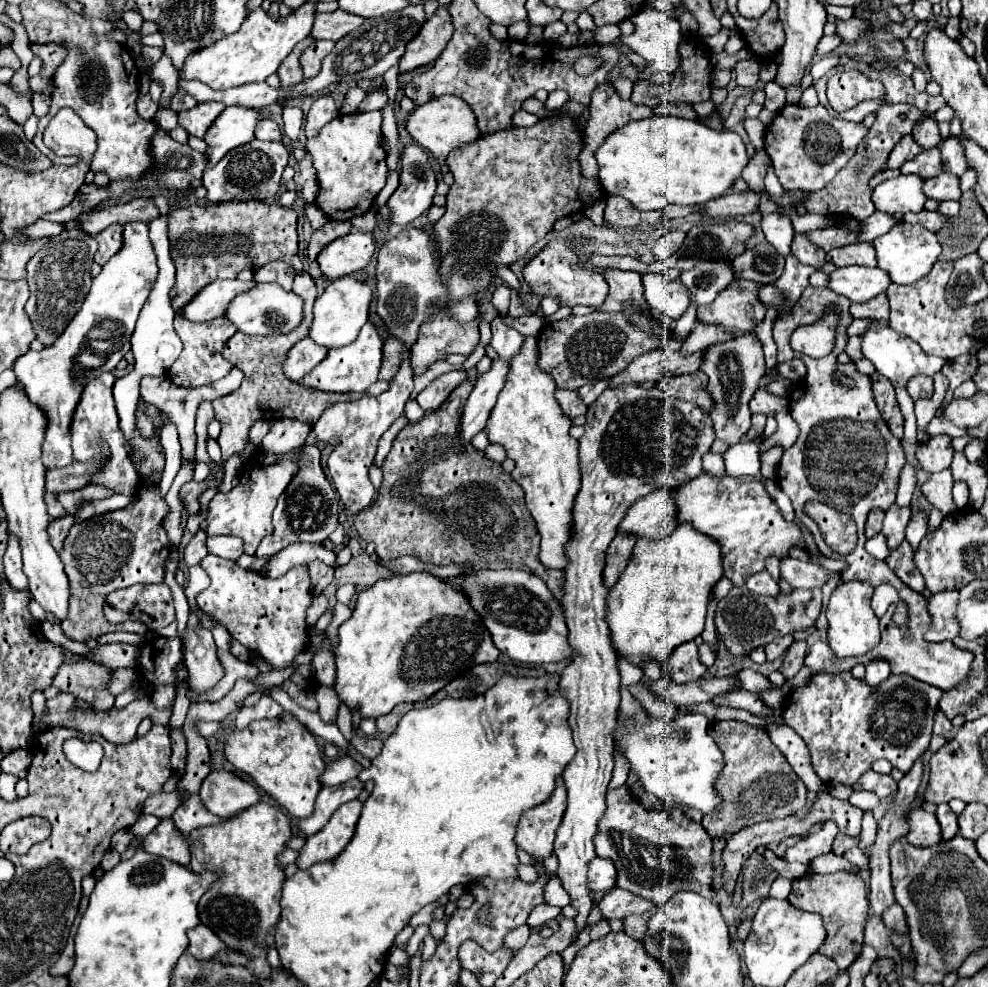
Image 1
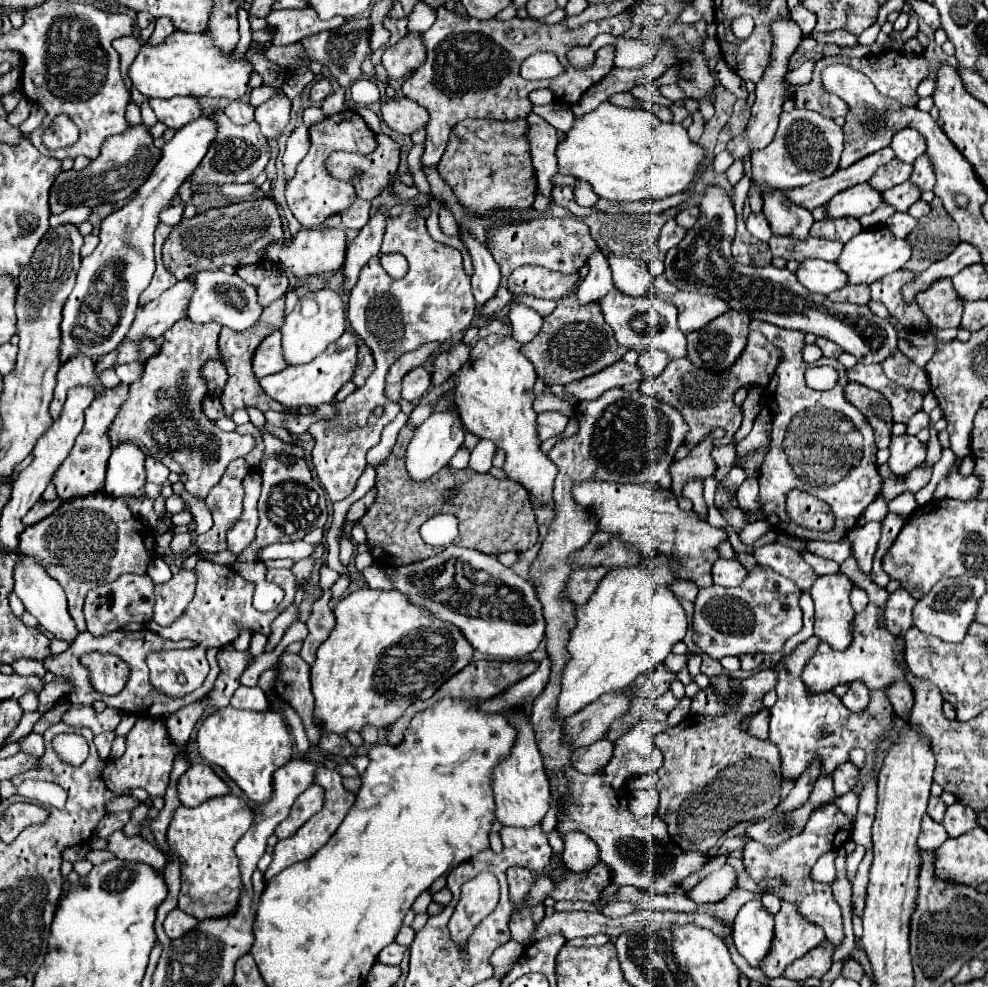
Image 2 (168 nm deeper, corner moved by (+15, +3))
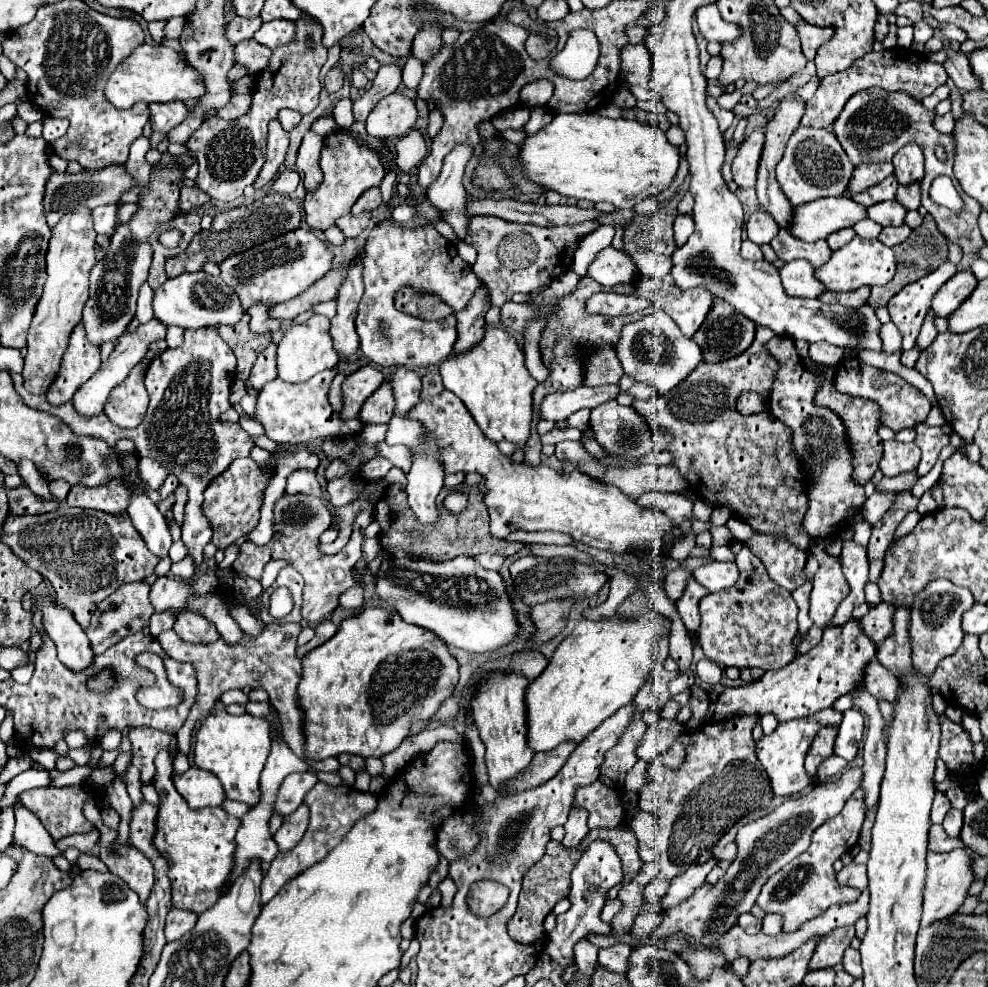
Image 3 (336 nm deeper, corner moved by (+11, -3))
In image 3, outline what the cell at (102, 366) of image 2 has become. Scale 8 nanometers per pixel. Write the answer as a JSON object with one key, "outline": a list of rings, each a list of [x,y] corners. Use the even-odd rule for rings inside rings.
{"outline":[[[155,318],[153,320],[149,320],[147,324],[139,324],[133,332],[129,332],[129,334],[123,334],[121,338],[119,338],[119,344],[115,346],[115,350],[111,352],[111,356],[101,364],[101,368],[73,394],[73,408],[77,410],[77,414],[81,414],[81,416],[97,416],[97,412],[103,412],[103,406],[105,406],[105,400],[107,400],[107,396],[109,396],[109,392],[117,386],[117,384],[121,384],[123,380],[125,380],[125,376],[135,368],[135,364],[139,364],[143,358],[145,358],[145,354],[147,354],[147,350],[149,350],[149,346],[153,344],[153,342],[157,342],[157,340],[165,340],[165,334],[167,334],[167,328],[165,328],[165,324],[159,324]]]}

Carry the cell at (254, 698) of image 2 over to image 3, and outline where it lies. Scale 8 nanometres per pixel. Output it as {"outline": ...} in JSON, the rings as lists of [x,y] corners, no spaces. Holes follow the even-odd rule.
{"outline":[[[229,690],[221,696],[221,702],[227,706],[227,704],[241,704],[245,706],[249,702],[249,696],[243,692],[243,690]]]}

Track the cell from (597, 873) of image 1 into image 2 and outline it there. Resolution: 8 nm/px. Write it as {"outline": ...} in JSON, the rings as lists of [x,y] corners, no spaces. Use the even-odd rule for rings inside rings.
{"outline":[[[567,832],[563,838],[563,844],[565,844],[563,862],[569,870],[585,872],[597,864],[597,860],[599,860],[597,846],[593,846],[593,842],[585,834]]]}

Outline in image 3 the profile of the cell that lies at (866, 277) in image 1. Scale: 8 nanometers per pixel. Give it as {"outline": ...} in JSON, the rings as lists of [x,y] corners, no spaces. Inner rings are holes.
{"outline":[[[807,260],[787,262],[783,268],[779,268],[779,272],[781,272],[783,288],[789,296],[817,298],[827,290],[825,284],[821,284],[821,280],[817,280],[817,276],[813,276],[815,268]]]}

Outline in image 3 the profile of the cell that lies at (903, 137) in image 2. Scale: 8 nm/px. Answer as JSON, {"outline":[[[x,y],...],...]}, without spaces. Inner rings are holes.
{"outline":[[[907,144],[893,156],[895,176],[899,184],[911,184],[923,178],[923,152],[919,144]]]}

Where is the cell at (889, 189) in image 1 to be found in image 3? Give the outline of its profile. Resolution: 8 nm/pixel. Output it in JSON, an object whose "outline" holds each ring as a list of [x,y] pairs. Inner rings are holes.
{"outline":[[[849,196],[825,198],[797,208],[789,232],[805,242],[815,242],[827,238],[831,232],[855,226],[863,218],[867,218],[867,208]]]}

